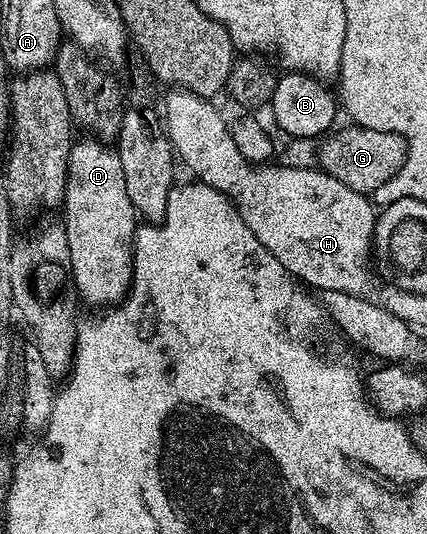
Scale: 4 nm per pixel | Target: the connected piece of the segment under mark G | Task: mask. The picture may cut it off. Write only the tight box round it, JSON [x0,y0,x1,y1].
[318,128,407,195]

